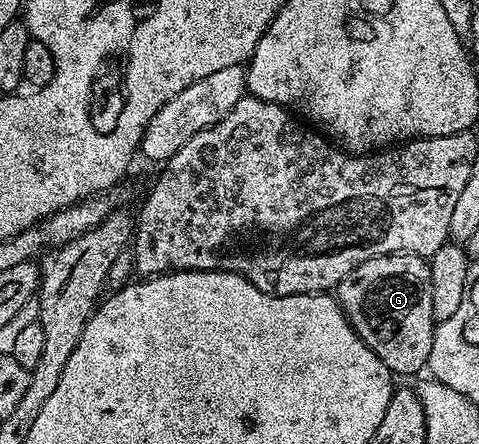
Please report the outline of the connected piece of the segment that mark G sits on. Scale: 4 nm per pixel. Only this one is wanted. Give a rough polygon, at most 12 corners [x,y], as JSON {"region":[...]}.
{"region":[[374,257],[333,293],[388,374],[427,369],[431,267]]}

